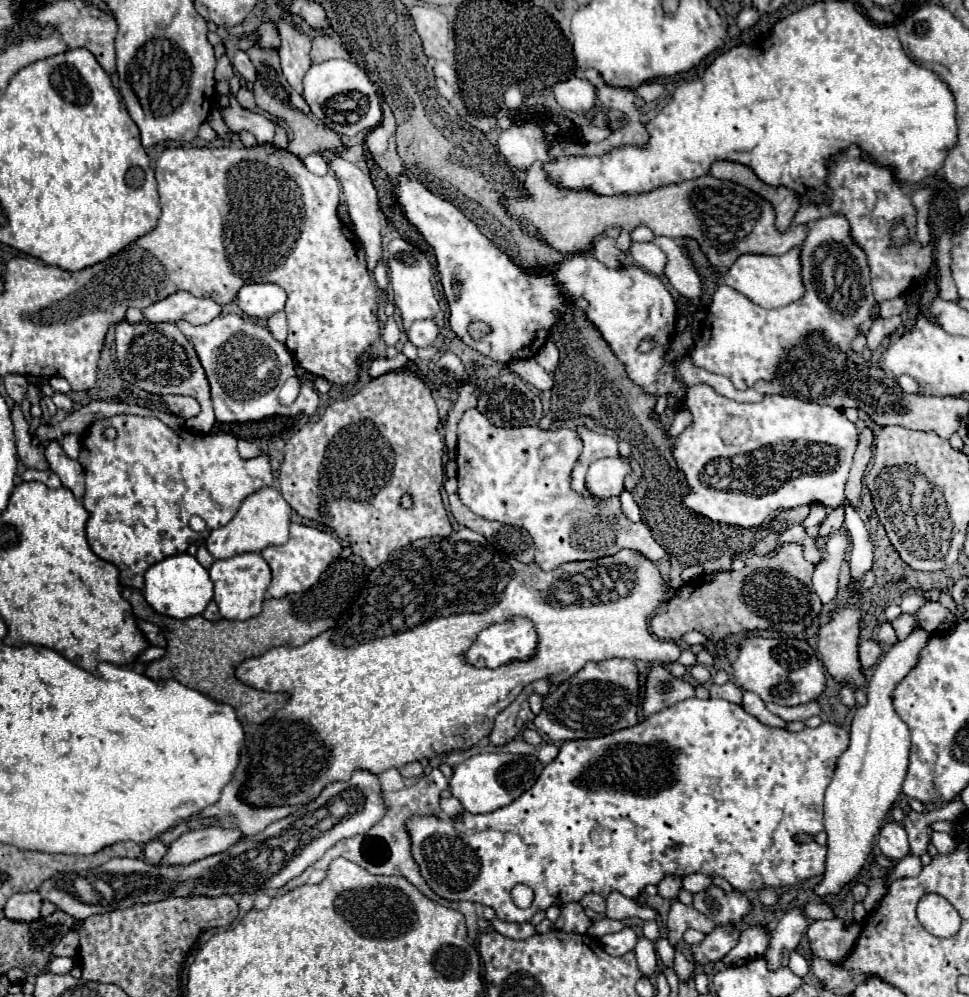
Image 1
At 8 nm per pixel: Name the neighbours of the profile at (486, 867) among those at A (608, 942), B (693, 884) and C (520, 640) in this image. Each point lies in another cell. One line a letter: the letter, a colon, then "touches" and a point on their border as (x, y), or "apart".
A: apart
B: touches (697, 872)
C: apart

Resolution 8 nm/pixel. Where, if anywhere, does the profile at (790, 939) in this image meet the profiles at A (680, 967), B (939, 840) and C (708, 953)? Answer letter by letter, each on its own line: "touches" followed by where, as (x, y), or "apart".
A: apart
B: apart
C: apart

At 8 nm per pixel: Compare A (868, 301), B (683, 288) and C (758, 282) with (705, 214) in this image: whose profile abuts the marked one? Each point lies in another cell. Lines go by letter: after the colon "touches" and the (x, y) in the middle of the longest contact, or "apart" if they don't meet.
A: touches (806, 237)
B: touches (667, 235)
C: touches (759, 253)

